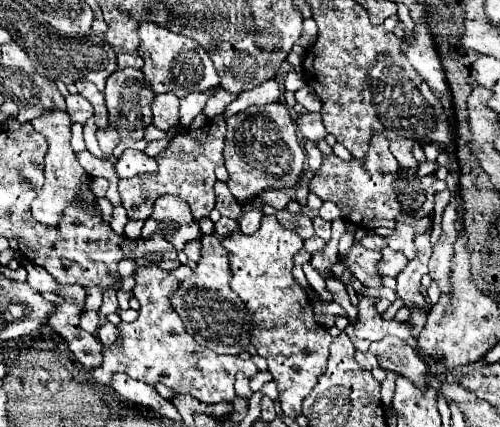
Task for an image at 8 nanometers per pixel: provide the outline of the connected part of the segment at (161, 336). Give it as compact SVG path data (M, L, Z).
M153 265L153 267L141 267L141 269L137 269L135 281L137 281L137 285L133 289L133 295L141 303L139 319L133 321L133 323L121 323L119 325L121 339L117 339L111 347L105 347L101 367L91 371L95 381L99 381L101 385L109 385L111 383L111 373L127 373L129 377L133 377L137 381L143 381L143 383L149 383L149 385L153 385L155 381L161 381L169 389L179 391L179 393L189 393L189 395L193 395L195 399L199 399L203 403L233 401L233 397L235 397L235 389L233 389L235 375L241 371L247 377L253 377L257 373L255 363L251 359L239 359L235 355L219 355L219 353L215 353L211 349L205 349L185 331L183 321L179 319L179 315L175 313L175 309L169 303L169 295L173 291L177 291L177 287L179 287L179 281L173 275L169 275L167 271L163 271L163 269Z

